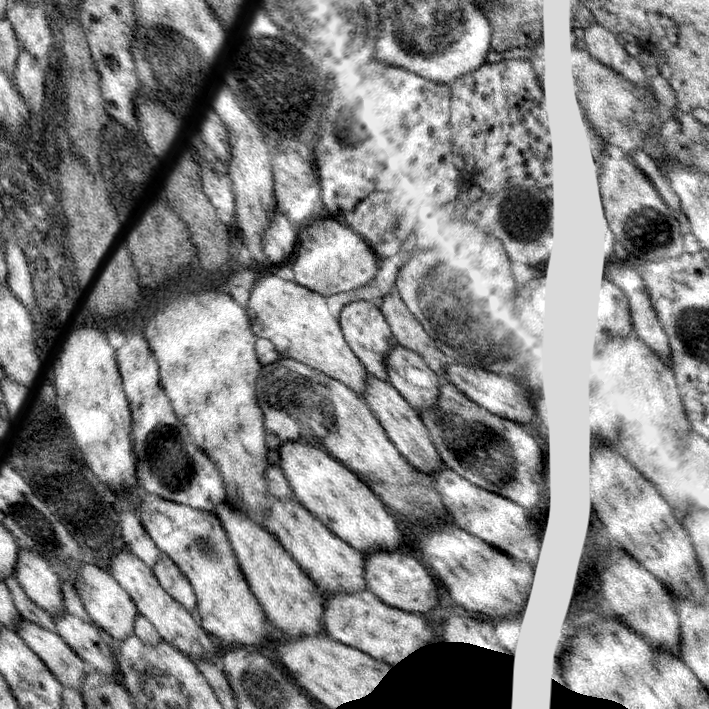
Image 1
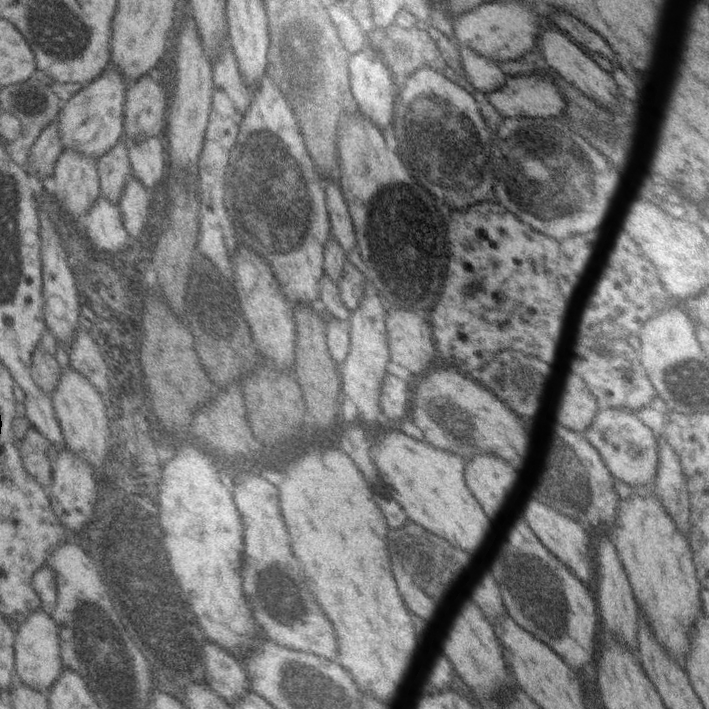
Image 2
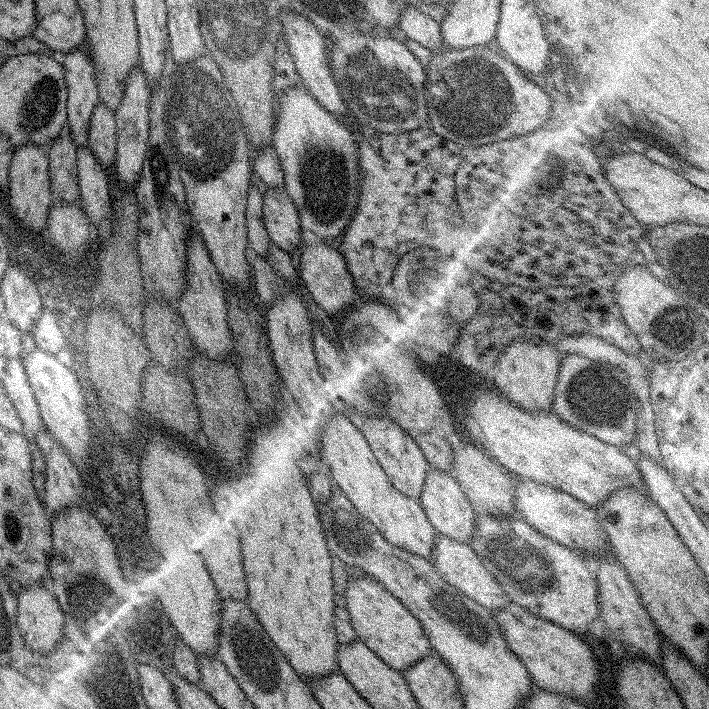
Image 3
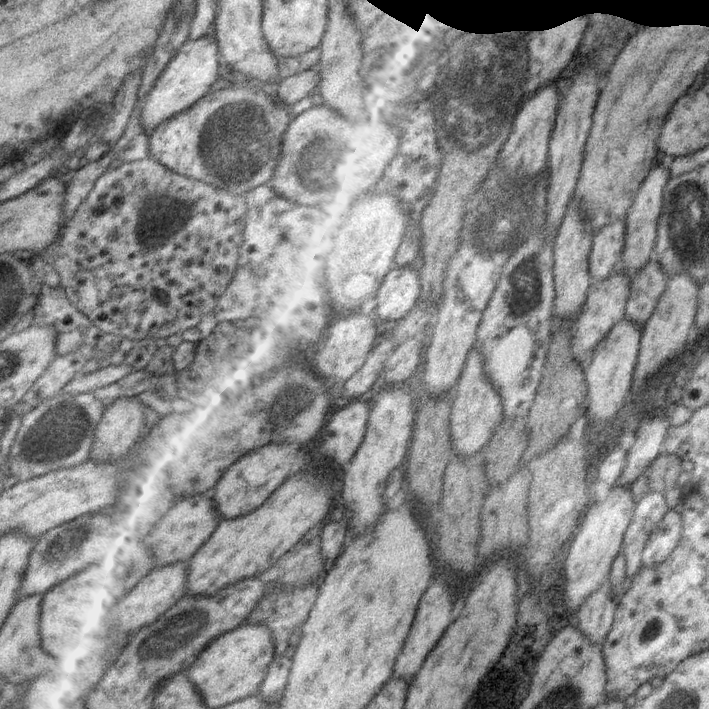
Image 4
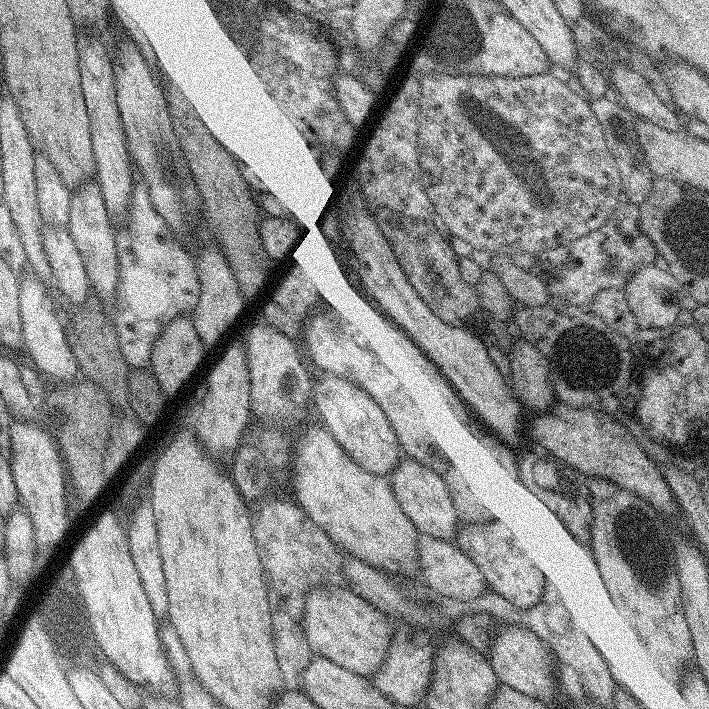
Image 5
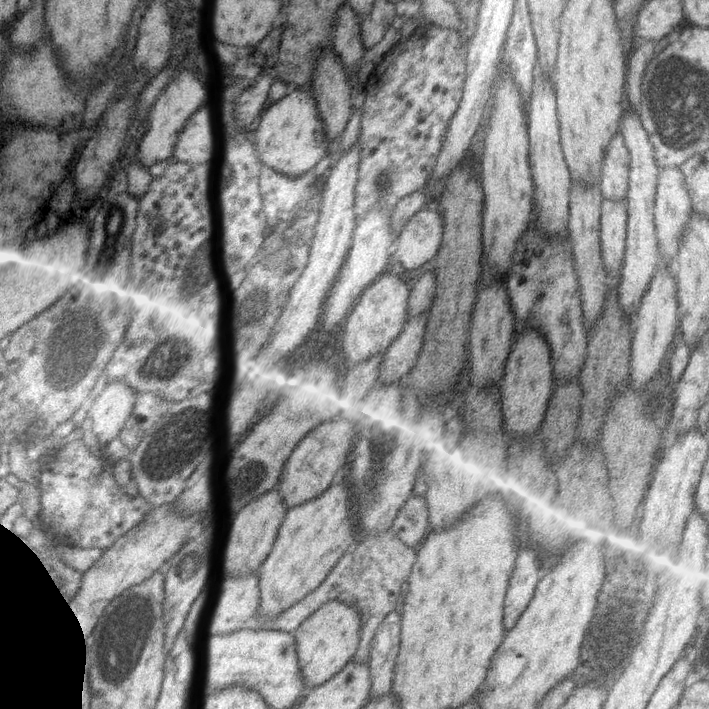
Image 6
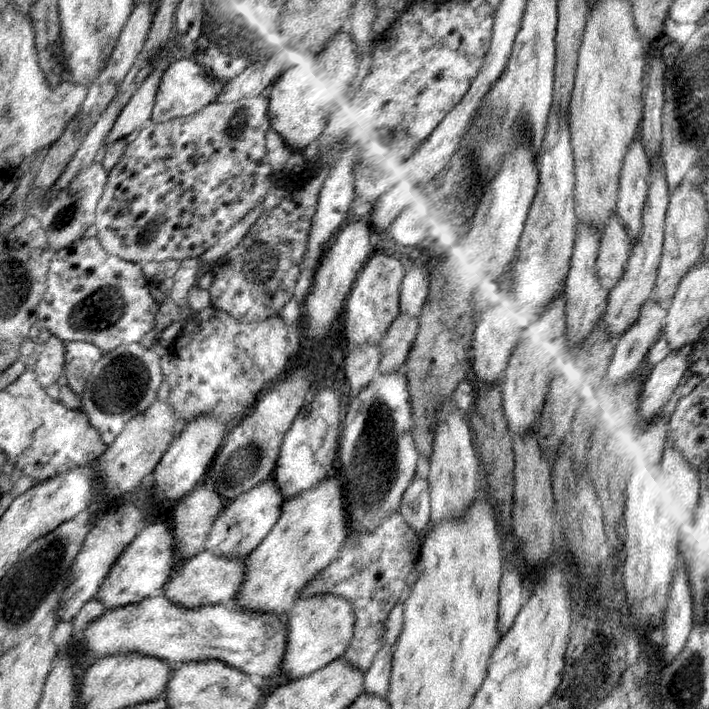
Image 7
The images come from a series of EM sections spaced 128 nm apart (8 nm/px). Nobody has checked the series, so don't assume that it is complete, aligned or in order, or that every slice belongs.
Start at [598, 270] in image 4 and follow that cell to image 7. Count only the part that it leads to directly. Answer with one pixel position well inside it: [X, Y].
[634, 188]

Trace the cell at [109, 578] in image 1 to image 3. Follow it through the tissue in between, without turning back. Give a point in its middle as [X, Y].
[157, 694]

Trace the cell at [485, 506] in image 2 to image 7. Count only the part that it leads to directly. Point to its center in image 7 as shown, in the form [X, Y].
[310, 449]

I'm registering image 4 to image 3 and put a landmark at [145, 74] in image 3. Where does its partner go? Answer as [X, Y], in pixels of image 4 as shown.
[578, 168]

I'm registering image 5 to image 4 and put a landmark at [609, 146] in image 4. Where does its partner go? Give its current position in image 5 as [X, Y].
[52, 48]

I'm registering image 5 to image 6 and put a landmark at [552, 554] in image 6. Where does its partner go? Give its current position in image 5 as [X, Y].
[125, 538]

